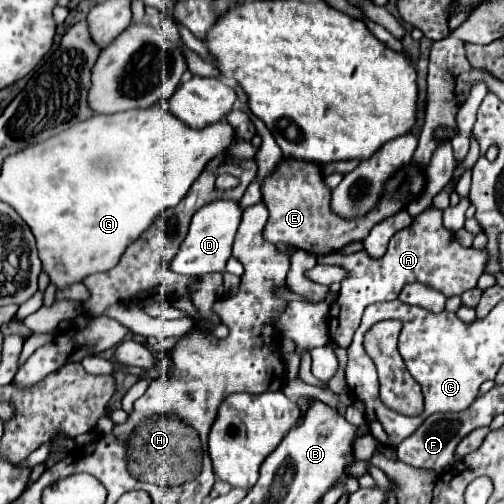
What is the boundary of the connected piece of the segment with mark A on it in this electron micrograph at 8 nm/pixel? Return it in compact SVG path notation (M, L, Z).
M427 208L421 212L409 230L401 230L389 242L389 250L385 258L371 260L365 252L355 254L341 254L333 252L327 256L317 258L319 264L339 266L347 272L341 280L341 292L337 300L329 308L327 326L331 340L337 340L341 348L347 348L353 340L355 330L359 328L363 310L369 304L395 300L405 284L421 282L427 286L435 286L435 290L443 292L445 296L461 296L465 290L477 286L479 276L485 272L485 264L489 260L489 252L483 250L465 250L453 236L453 232L445 230L441 224L441 210Z

